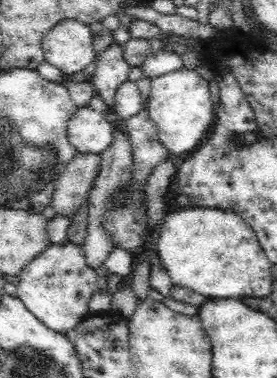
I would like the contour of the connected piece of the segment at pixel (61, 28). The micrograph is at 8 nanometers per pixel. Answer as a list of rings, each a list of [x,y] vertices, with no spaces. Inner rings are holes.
[[[76,18],[62,19],[58,24],[48,29],[41,38],[41,51],[43,58],[57,68],[62,75],[72,75],[85,70],[87,66],[93,67],[96,57],[92,51],[92,36],[90,29]]]

